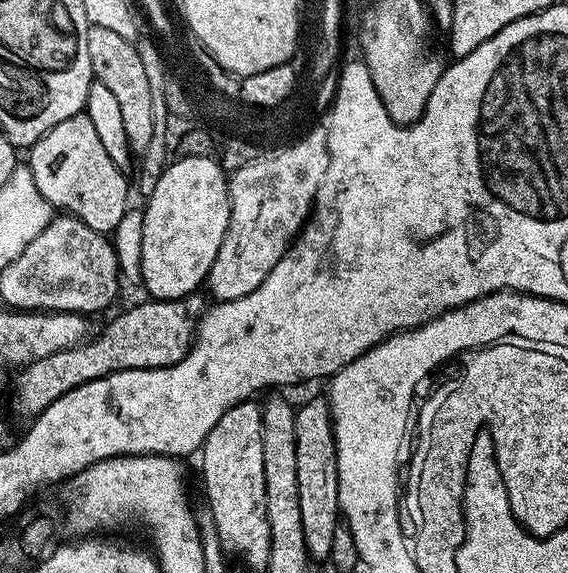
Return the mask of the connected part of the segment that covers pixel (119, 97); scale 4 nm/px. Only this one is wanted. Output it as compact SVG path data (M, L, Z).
M88 25L86 30L86 50L90 53L90 66L95 83L108 87L122 110L126 138L130 138L130 146L133 153L143 154L147 152L150 142L154 138L154 101L150 99L150 82L146 79L146 70L142 67L142 58L138 58L138 50L135 43L114 30L106 30L106 26Z

